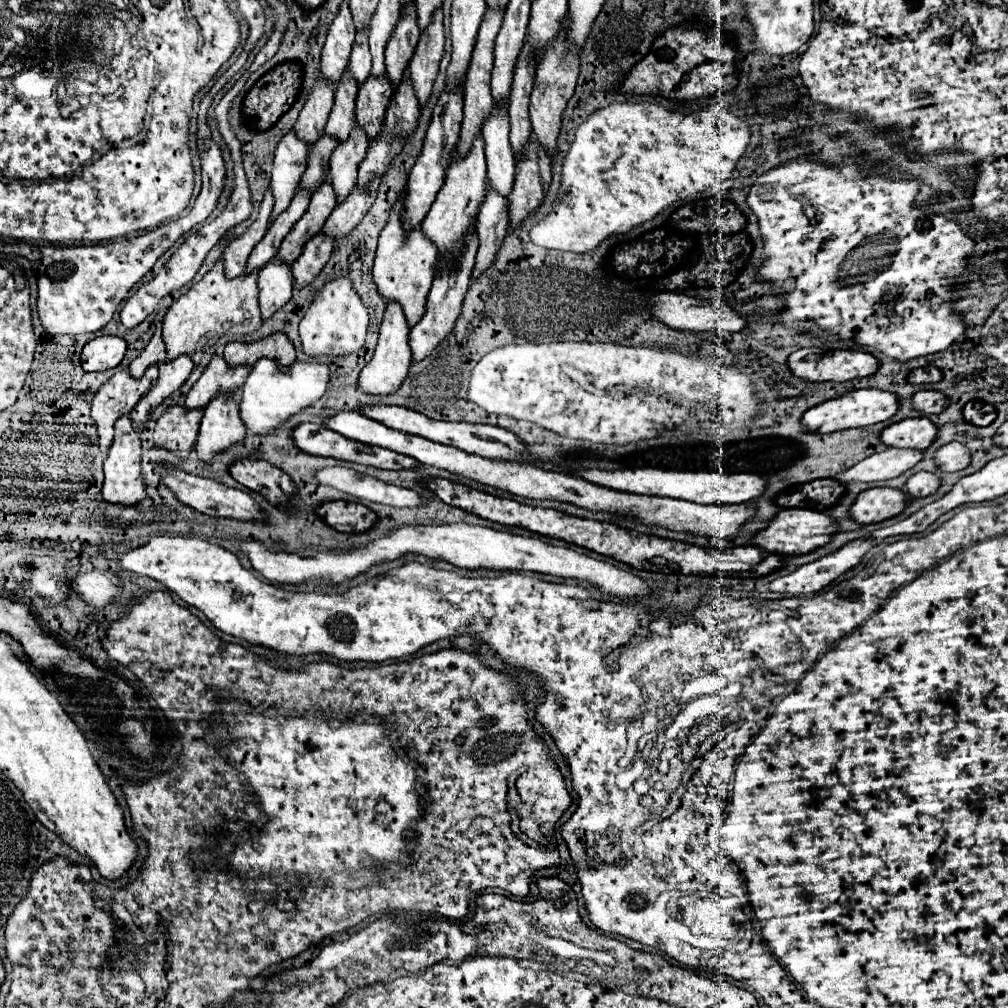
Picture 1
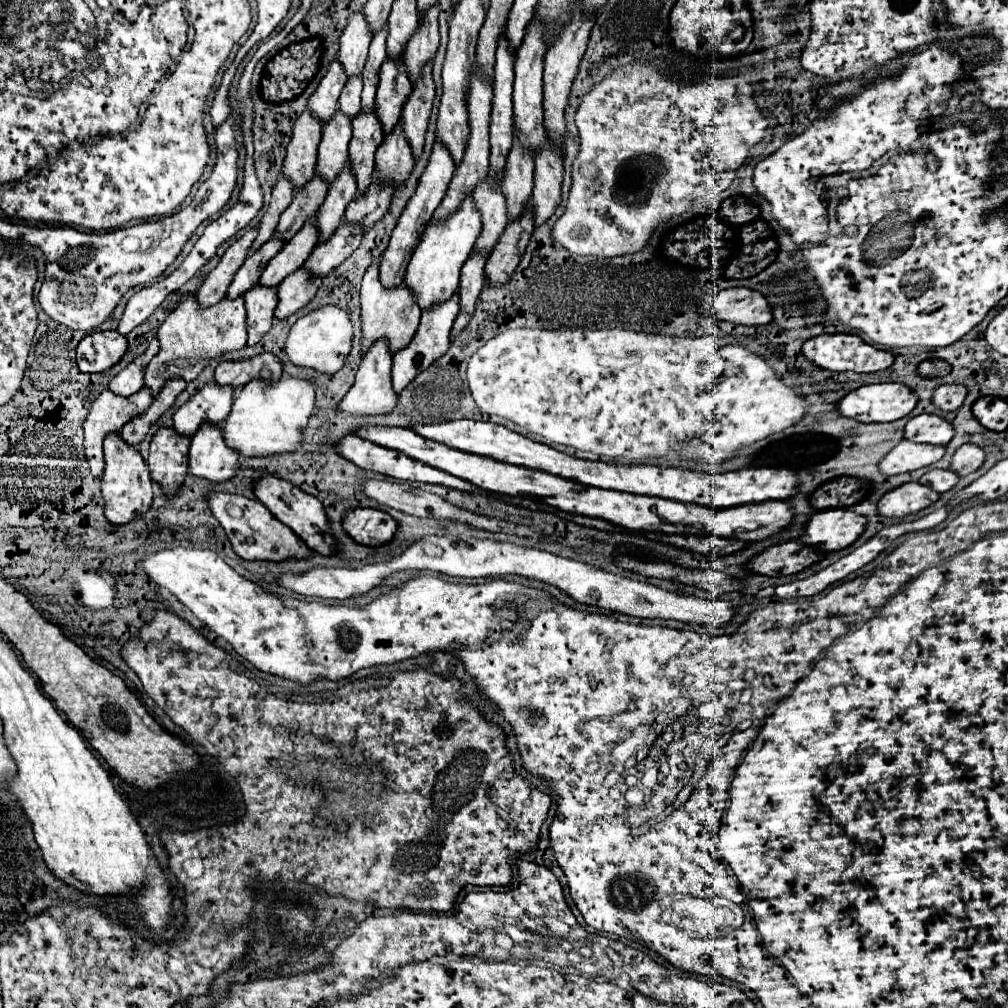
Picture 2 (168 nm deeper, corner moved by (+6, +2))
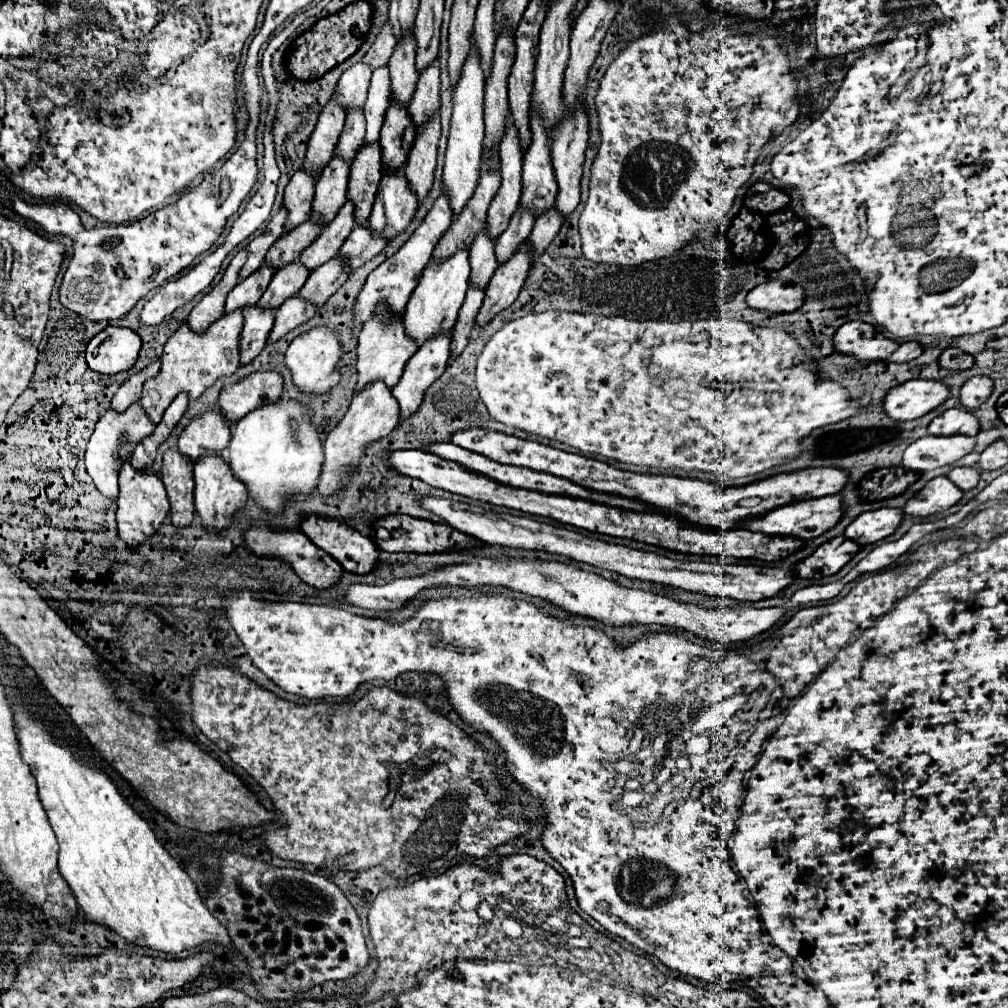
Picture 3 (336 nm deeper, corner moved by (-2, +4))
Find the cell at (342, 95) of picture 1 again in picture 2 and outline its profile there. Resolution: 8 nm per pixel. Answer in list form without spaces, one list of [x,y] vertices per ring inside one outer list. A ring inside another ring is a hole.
[[[337,110],[331,120],[323,126],[323,136],[319,142],[319,158],[317,158],[317,170],[325,174],[325,178],[333,180],[337,176],[337,170],[345,166],[349,158],[349,140],[351,140],[351,118]]]

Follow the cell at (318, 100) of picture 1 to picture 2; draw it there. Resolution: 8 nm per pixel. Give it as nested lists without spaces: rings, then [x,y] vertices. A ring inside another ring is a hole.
[[[305,110],[295,120],[291,144],[287,146],[283,164],[283,174],[295,184],[295,188],[305,186],[305,182],[309,182],[309,178],[315,174],[321,126],[321,120],[311,110]]]

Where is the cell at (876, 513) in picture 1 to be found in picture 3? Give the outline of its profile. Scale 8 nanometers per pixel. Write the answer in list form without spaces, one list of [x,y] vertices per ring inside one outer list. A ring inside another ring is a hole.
[[[933,478],[919,494],[915,494],[905,504],[905,514],[909,516],[931,516],[941,510],[955,506],[963,498],[963,490],[957,488],[949,478]]]

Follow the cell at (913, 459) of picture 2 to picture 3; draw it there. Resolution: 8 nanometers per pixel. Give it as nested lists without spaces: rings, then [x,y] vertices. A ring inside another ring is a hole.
[[[965,434],[951,436],[923,436],[907,446],[903,454],[903,466],[913,470],[935,470],[949,466],[969,452],[973,452],[977,440]]]

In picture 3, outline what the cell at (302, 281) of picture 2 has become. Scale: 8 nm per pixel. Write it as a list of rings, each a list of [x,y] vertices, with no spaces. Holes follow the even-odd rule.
[[[291,296],[289,300],[285,300],[285,304],[281,304],[281,308],[277,308],[277,312],[275,312],[275,324],[273,324],[273,330],[271,330],[267,342],[269,344],[277,342],[287,332],[291,332],[297,326],[301,326],[307,320],[311,320],[315,316],[315,312],[317,310],[313,308],[313,304],[301,300],[299,296]]]

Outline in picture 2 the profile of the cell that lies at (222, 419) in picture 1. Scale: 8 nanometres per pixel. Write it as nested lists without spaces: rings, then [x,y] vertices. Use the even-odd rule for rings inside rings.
[[[203,422],[191,438],[189,472],[211,482],[225,482],[239,468],[239,452],[229,448],[217,424]]]

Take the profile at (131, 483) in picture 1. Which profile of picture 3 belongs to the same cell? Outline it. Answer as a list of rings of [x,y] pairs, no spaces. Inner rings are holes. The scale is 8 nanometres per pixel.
[[[127,462],[119,474],[119,498],[117,498],[119,538],[125,540],[129,548],[139,548],[149,540],[149,536],[155,536],[167,514],[169,514],[169,500],[161,480],[153,472],[133,470],[131,462]]]

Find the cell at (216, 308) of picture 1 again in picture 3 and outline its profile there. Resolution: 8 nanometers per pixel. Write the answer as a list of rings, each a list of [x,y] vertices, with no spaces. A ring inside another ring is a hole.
[[[237,310],[219,318],[215,324],[209,326],[205,334],[195,334],[189,330],[187,324],[183,324],[169,338],[161,356],[161,372],[157,378],[145,382],[143,396],[139,400],[139,404],[145,408],[145,414],[153,424],[161,422],[163,412],[175,400],[177,394],[185,392],[189,400],[197,400],[205,390],[209,390],[215,384],[215,380],[231,376],[239,368],[237,336],[241,336],[241,324],[243,324],[243,316],[241,310]]]

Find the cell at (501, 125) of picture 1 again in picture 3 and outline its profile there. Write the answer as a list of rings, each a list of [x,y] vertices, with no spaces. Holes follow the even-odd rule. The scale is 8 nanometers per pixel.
[[[487,228],[475,238],[471,250],[469,250],[469,262],[471,262],[471,276],[469,284],[473,288],[485,290],[493,272],[497,270],[497,258],[493,256],[493,240],[489,240]]]

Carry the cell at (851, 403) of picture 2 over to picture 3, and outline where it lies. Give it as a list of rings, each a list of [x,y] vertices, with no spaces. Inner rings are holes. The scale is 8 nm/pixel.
[[[909,380],[885,396],[885,412],[893,420],[915,420],[949,398],[949,386],[939,380]]]

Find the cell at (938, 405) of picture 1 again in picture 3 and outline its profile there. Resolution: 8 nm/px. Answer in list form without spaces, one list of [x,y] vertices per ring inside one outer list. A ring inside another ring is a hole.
[[[973,376],[961,388],[961,404],[967,410],[979,408],[993,392],[993,378],[989,376]]]

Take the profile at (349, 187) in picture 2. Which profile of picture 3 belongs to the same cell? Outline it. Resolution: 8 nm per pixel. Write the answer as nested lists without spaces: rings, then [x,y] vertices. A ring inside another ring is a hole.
[[[345,202],[341,206],[339,214],[335,216],[335,220],[321,230],[321,236],[317,236],[317,240],[313,240],[313,244],[309,244],[309,248],[305,248],[305,252],[301,252],[299,262],[309,272],[313,272],[315,268],[325,264],[327,260],[335,258],[339,254],[341,244],[347,240],[349,232],[353,230],[353,226],[355,226],[353,204]]]

